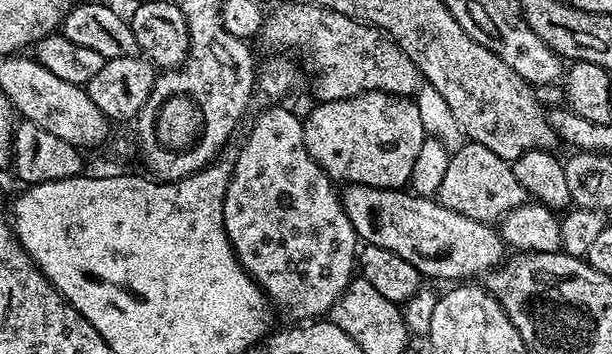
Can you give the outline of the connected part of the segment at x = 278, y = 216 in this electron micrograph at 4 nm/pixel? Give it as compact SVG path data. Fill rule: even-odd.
M273 104L270 110L265 110L253 122L253 127L249 130L249 135L245 138L245 147L237 150L237 160L233 164L233 177L229 179L229 187L223 200L223 224L229 237L229 243L233 245L237 259L241 262L241 267L247 271L257 281L258 286L265 291L265 297L270 303L282 306L289 310L293 320L317 320L322 316L328 315L333 309L334 304L344 294L350 282L355 277L355 263L359 258L359 239L351 220L347 220L347 212L341 203L341 196L334 179L326 174L325 169L312 158L307 152L305 143L305 124L300 117L296 118L285 104Z

